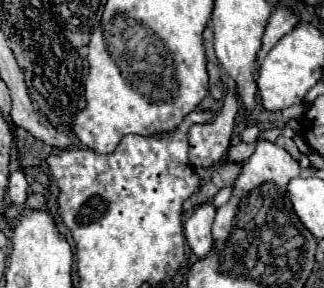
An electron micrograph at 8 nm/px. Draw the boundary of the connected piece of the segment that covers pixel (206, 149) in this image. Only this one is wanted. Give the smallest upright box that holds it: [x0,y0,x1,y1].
[190,88,238,166]

